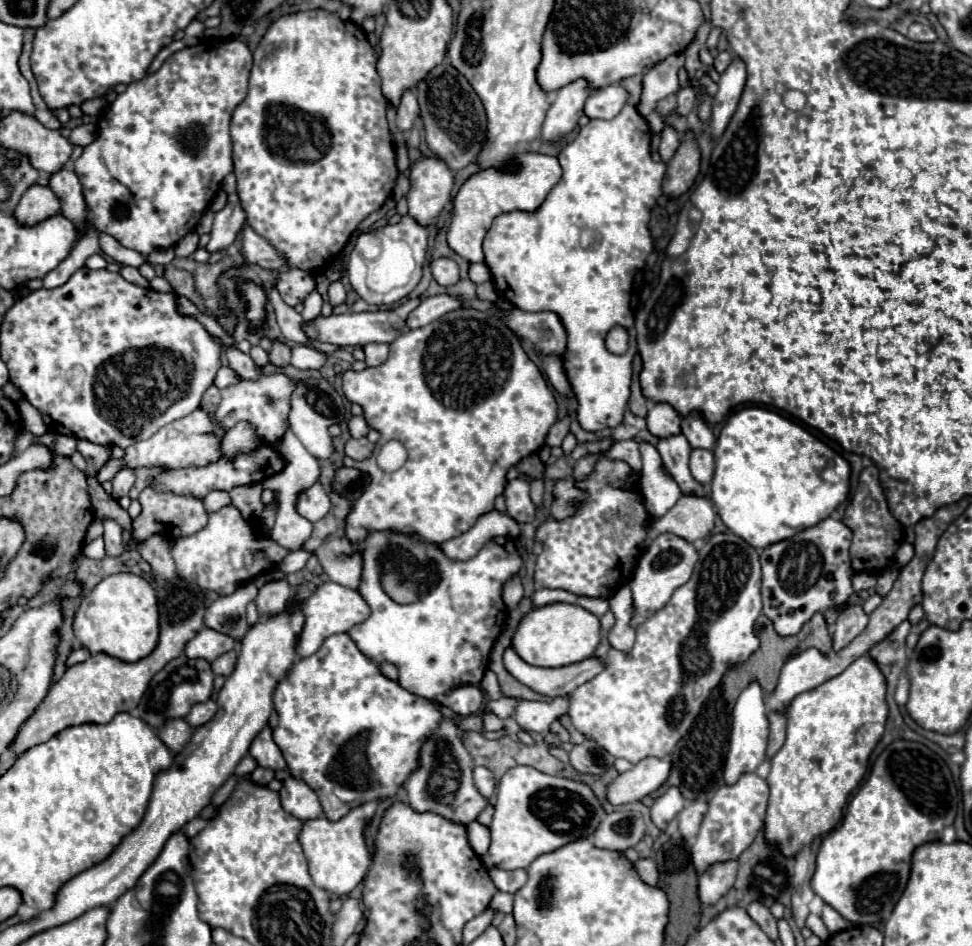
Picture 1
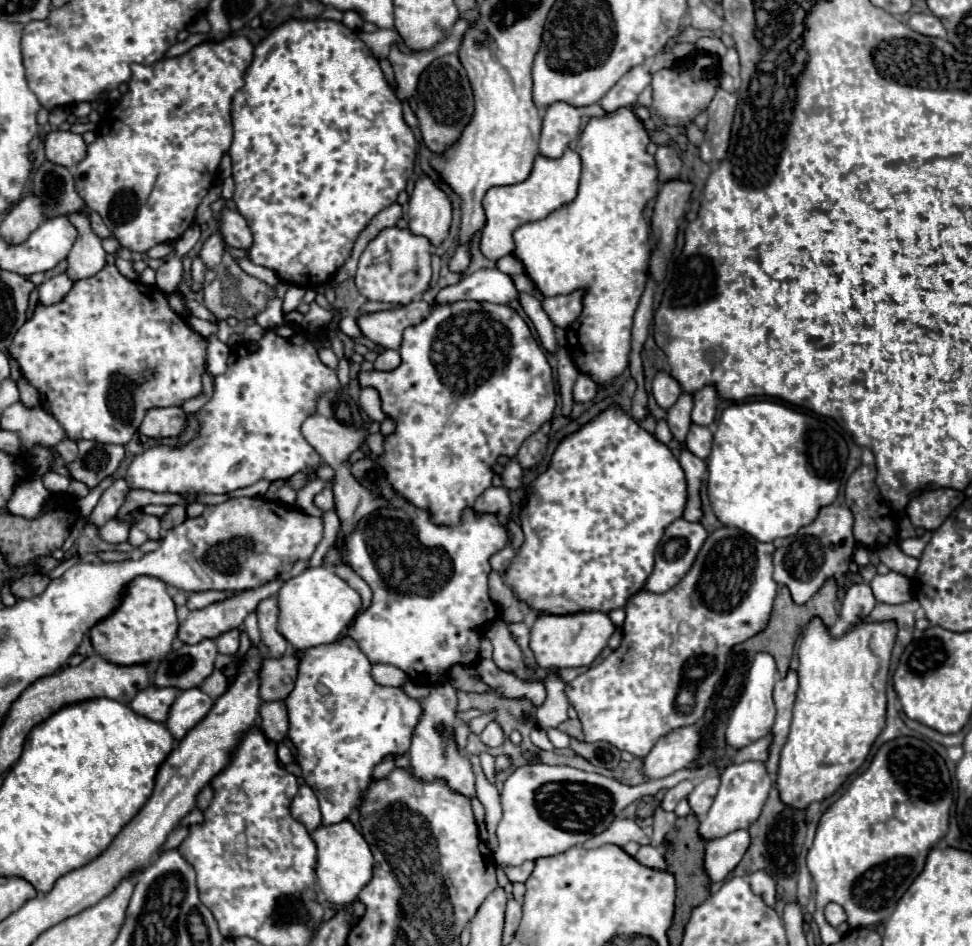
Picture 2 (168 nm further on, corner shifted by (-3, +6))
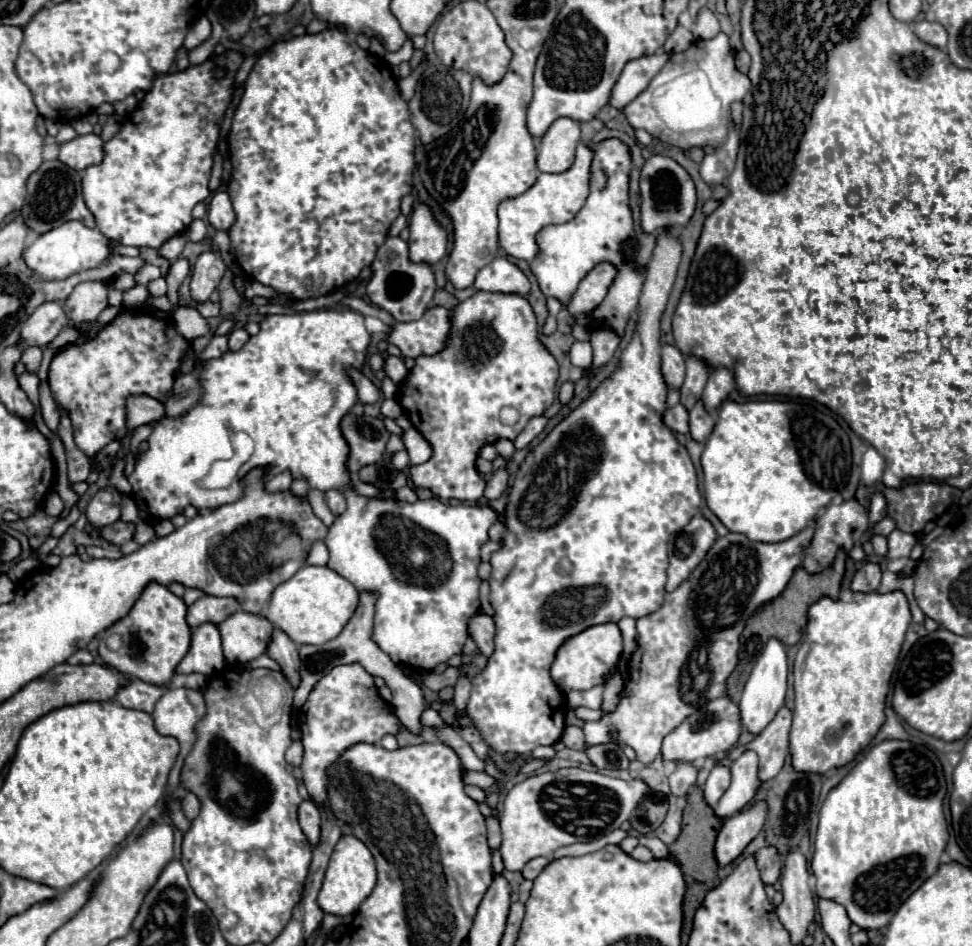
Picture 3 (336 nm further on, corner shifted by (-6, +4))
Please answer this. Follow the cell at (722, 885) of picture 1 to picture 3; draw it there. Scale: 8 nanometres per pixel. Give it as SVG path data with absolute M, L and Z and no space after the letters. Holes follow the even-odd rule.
M755 801L753 805L741 809L737 815L725 819L715 843L715 855L719 867L729 865L759 835L765 815L767 815L767 803Z

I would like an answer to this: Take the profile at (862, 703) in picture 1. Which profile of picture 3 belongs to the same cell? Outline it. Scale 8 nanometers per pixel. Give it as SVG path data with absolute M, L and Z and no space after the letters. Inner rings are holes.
M903 591L853 593L851 601L821 597L809 607L805 637L793 663L795 709L789 751L797 771L825 773L835 765L849 763L861 749L869 747L885 721L885 697L909 623L911 611Z

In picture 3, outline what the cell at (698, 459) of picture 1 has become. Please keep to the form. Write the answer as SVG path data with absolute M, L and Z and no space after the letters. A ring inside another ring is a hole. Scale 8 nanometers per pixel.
M699 399L699 401L695 403L695 407L689 411L689 427L691 427L693 439L705 441L705 439L709 437L709 431L713 431L713 423L715 423L713 413L709 413L709 411L703 407L703 401Z

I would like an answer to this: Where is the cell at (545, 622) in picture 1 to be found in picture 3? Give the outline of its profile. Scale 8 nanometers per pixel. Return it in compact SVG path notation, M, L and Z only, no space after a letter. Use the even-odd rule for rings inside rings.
M603 623L597 627L589 627L589 631L575 635L573 639L569 639L569 643L565 643L565 647L561 647L561 651L557 651L557 659L551 667L553 681L563 691L591 689L595 685L601 685L607 679L611 679L617 667L617 659L621 657L621 651L623 651L623 639L615 623Z

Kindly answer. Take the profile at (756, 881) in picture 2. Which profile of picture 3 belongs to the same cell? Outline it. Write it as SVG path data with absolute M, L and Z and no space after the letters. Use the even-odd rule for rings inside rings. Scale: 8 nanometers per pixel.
M763 847L757 853L757 867L761 871L761 879L767 885L773 885L779 875L781 875L781 867L783 867L783 857L779 855L777 847Z

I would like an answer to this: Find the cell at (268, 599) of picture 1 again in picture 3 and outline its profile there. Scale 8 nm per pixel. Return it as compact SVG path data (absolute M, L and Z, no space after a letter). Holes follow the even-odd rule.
M275 629L273 643L269 643L267 655L281 665L283 675L287 677L287 681L291 683L291 687L297 689L299 683L301 683L301 677L299 677L299 667L301 667L299 645L293 643L281 629Z

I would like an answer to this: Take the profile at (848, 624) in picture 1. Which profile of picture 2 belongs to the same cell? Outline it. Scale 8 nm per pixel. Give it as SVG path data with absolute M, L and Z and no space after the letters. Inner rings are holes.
M866 583L852 585L848 589L844 601L842 601L840 619L854 625L860 619L866 619L874 607L876 607L876 599L874 599L874 595L870 591L870 585L866 585Z

